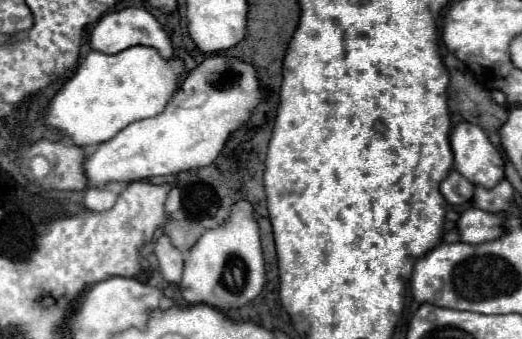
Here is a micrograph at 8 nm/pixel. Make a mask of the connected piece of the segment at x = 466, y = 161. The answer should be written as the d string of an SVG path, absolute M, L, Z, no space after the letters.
M459 123L451 133L455 169L473 185L493 189L505 179L505 161L485 131L473 123Z

